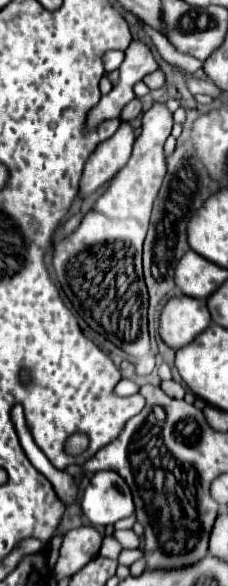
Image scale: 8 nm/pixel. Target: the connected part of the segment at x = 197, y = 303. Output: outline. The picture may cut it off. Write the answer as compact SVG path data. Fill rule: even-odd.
M172 296L160 314L160 338L174 350L186 346L196 338L196 334L204 332L210 326L210 314L206 308L206 300L188 298L188 296Z

